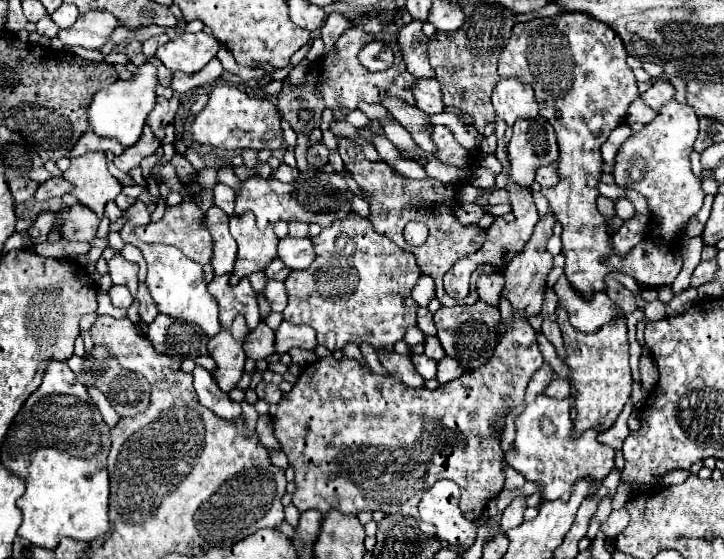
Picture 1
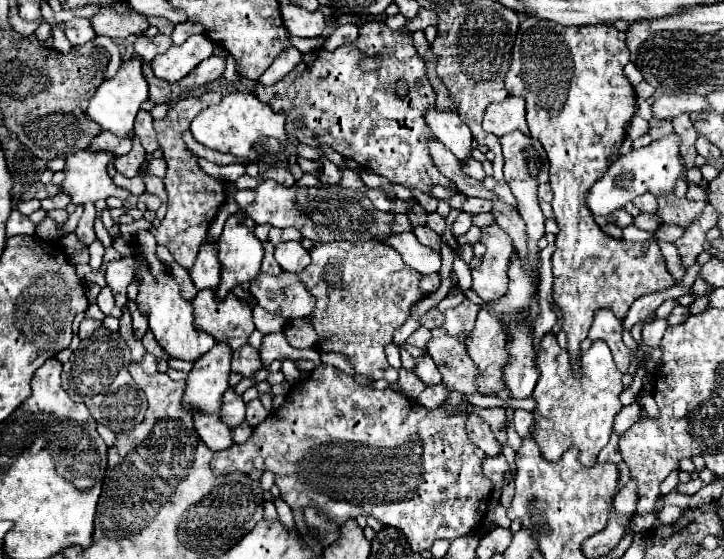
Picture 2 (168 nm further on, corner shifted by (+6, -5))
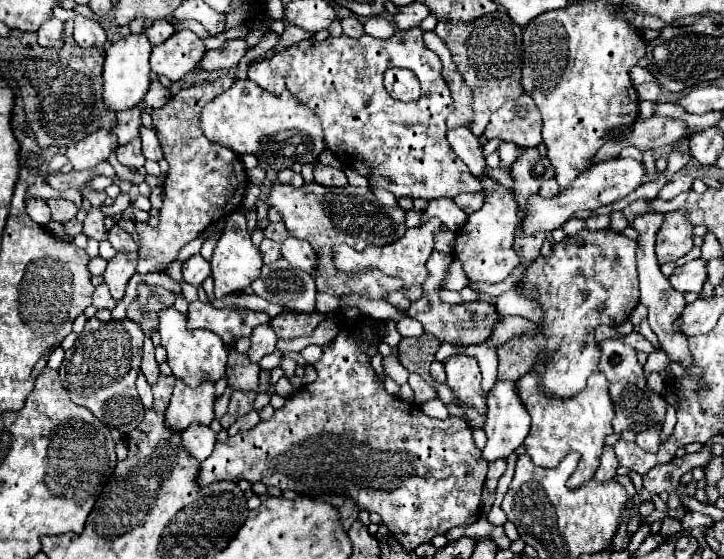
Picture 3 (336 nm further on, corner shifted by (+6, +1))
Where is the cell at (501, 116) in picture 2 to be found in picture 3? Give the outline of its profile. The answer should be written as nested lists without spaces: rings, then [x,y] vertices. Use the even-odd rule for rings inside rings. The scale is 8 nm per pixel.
[[[522,94],[514,100],[508,100],[498,108],[490,124],[484,130],[484,138],[508,140],[520,146],[538,146],[542,144],[542,114],[528,94]]]

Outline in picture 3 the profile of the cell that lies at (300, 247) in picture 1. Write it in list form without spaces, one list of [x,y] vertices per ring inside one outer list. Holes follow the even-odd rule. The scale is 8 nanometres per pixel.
[[[290,236],[284,244],[282,244],[282,256],[294,266],[294,268],[300,268],[304,272],[314,272],[316,268],[316,254],[314,250],[310,248],[310,244],[306,240],[300,240],[300,238],[294,238]]]

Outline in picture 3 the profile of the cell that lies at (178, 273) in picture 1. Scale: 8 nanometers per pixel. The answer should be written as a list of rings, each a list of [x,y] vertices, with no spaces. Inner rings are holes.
[[[164,310],[160,312],[160,336],[162,336],[162,346],[168,352],[168,364],[172,368],[172,374],[186,382],[188,386],[200,386],[202,382],[212,382],[216,384],[220,378],[226,376],[226,358],[228,350],[224,342],[208,332],[208,330],[188,330],[186,328],[186,318],[178,310]]]

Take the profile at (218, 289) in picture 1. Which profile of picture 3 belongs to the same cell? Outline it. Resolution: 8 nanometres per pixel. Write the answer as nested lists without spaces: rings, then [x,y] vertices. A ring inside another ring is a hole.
[[[200,300],[192,302],[188,308],[190,330],[210,330],[218,334],[226,346],[232,346],[238,338],[250,336],[252,328],[258,324],[268,324],[270,316],[266,312],[254,312],[244,308],[214,308]]]

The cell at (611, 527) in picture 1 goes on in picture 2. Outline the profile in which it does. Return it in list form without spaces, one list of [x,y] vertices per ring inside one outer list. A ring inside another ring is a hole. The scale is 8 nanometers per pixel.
[[[630,480],[614,498],[614,510],[622,516],[634,516],[636,514],[636,504],[638,504],[638,496],[636,496],[636,488],[634,482]]]

